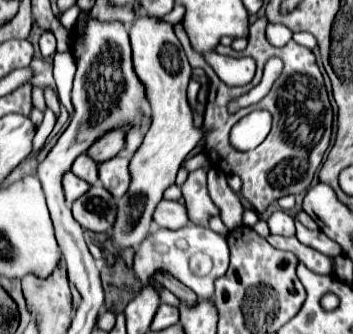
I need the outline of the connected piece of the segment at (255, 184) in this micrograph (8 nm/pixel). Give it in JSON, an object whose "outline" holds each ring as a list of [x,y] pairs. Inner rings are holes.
{"outline":[[[266,16],[257,19],[251,25],[251,33],[249,33],[249,45],[245,51],[235,53],[231,47],[223,47],[217,45],[215,51],[221,55],[229,55],[229,57],[253,57],[257,63],[257,75],[253,77],[253,81],[249,85],[243,87],[229,87],[225,85],[217,73],[213,71],[213,67],[205,61],[205,57],[199,51],[193,51],[189,37],[183,28],[181,22],[174,25],[174,30],[179,39],[189,64],[191,67],[200,67],[207,69],[207,77],[211,79],[211,89],[209,89],[209,101],[207,101],[207,109],[205,109],[205,127],[207,127],[207,155],[211,159],[211,163],[215,165],[217,159],[217,167],[223,169],[225,173],[233,173],[239,175],[243,179],[243,189],[241,195],[253,205],[253,209],[257,213],[265,213],[267,207],[271,203],[275,203],[277,199],[285,197],[285,195],[297,195],[307,191],[321,159],[323,153],[329,147],[329,139],[331,139],[331,123],[333,123],[333,113],[331,113],[331,103],[327,97],[327,89],[325,89],[325,81],[323,75],[317,67],[317,59],[313,55],[311,49],[297,45],[295,41],[289,41],[285,47],[277,49],[273,45],[269,45],[265,36],[265,29],[268,24]],[[269,57],[279,57],[285,63],[283,75],[277,79],[277,83],[273,85],[271,93],[259,101],[253,107],[245,107],[239,109],[237,113],[229,113],[227,105],[237,99],[239,95],[247,93],[251,87],[257,85],[257,81],[261,81],[261,73],[263,73],[263,65],[265,59]],[[255,109],[267,109],[273,115],[273,127],[271,133],[267,135],[267,139],[251,149],[251,151],[237,151],[235,147],[231,147],[229,143],[229,131],[231,127],[245,117],[247,113],[255,111]]]}

